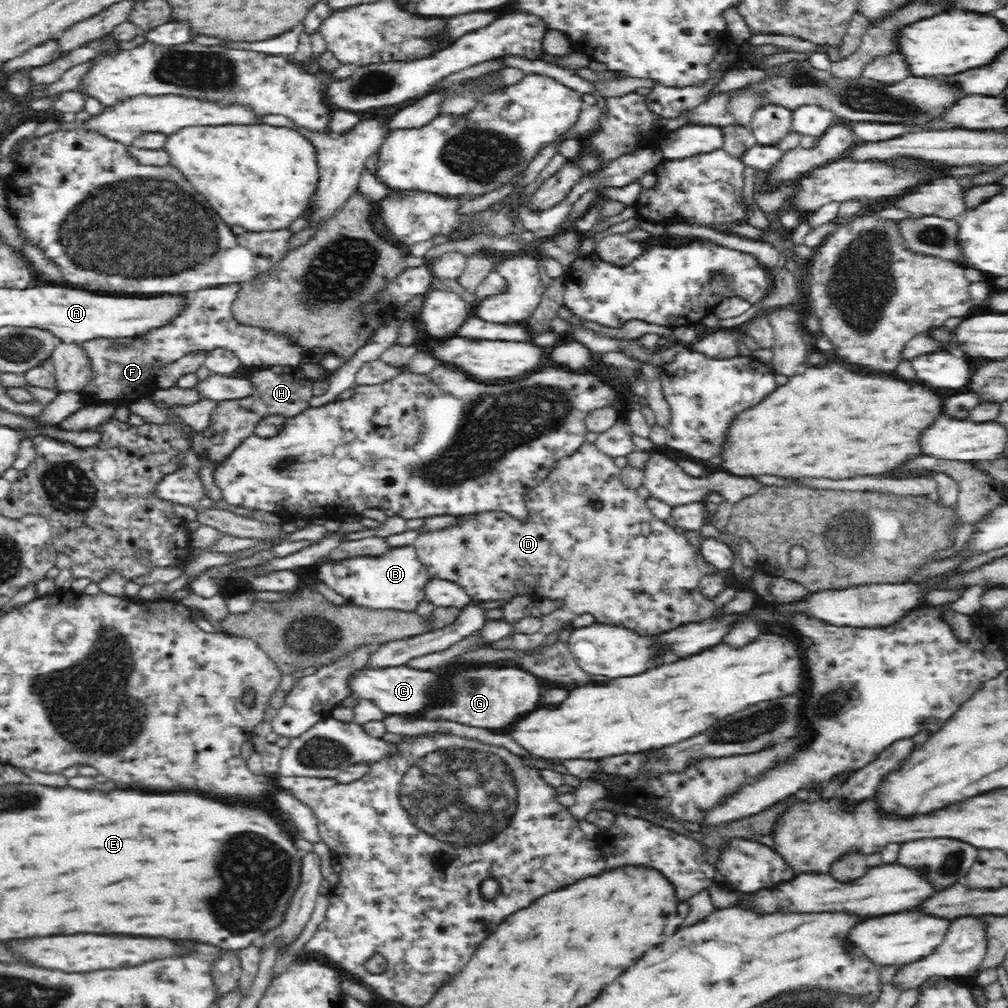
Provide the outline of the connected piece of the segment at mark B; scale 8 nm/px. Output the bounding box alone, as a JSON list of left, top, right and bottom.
[317,545,431,611]

